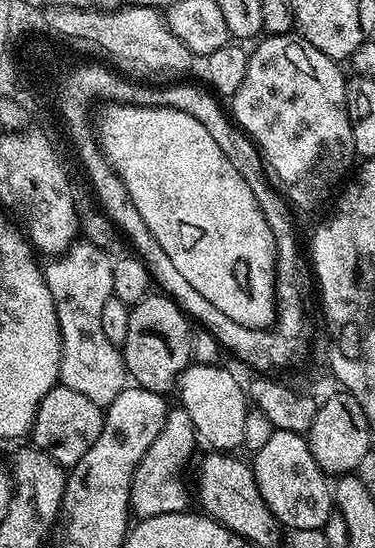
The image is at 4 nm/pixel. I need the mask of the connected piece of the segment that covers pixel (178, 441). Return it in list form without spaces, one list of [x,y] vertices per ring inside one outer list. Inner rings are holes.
[[[178,405],[175,408],[175,411],[174,408],[167,410],[160,433],[156,433],[156,441],[148,445],[144,457],[140,457],[134,470],[130,486],[130,509],[138,519],[187,510],[186,501],[189,497],[191,500],[191,492],[190,495],[186,492],[185,485],[177,479],[177,475],[182,462],[194,451],[194,439],[196,440],[194,419],[188,417],[185,407]]]

